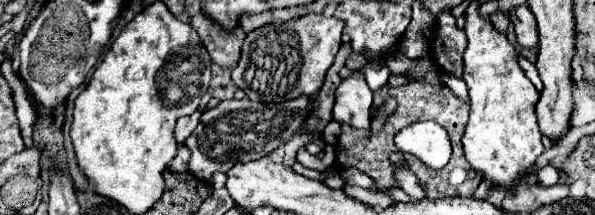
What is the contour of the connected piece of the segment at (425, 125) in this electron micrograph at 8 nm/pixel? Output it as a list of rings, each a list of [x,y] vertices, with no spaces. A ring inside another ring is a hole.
[[[431,120],[411,124],[399,130],[395,134],[395,146],[401,152],[413,154],[431,170],[443,168],[451,156],[451,144],[447,132]]]

